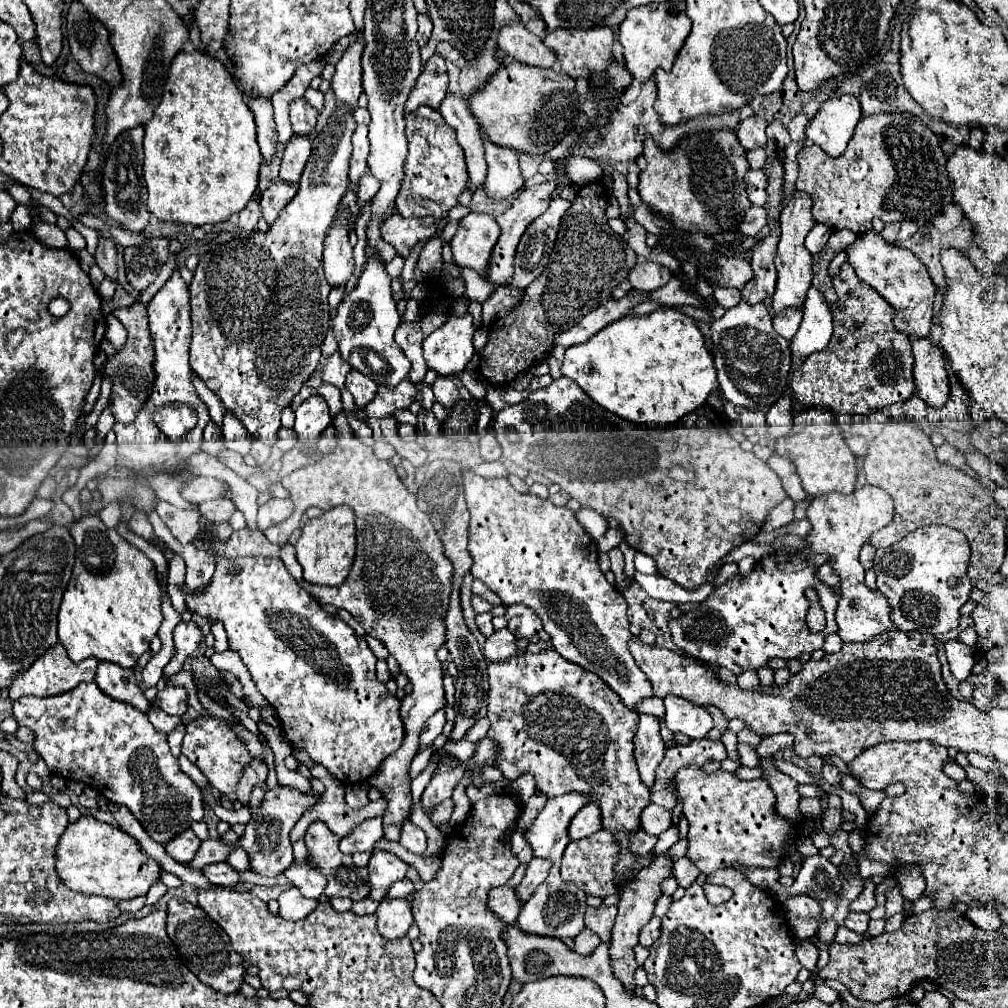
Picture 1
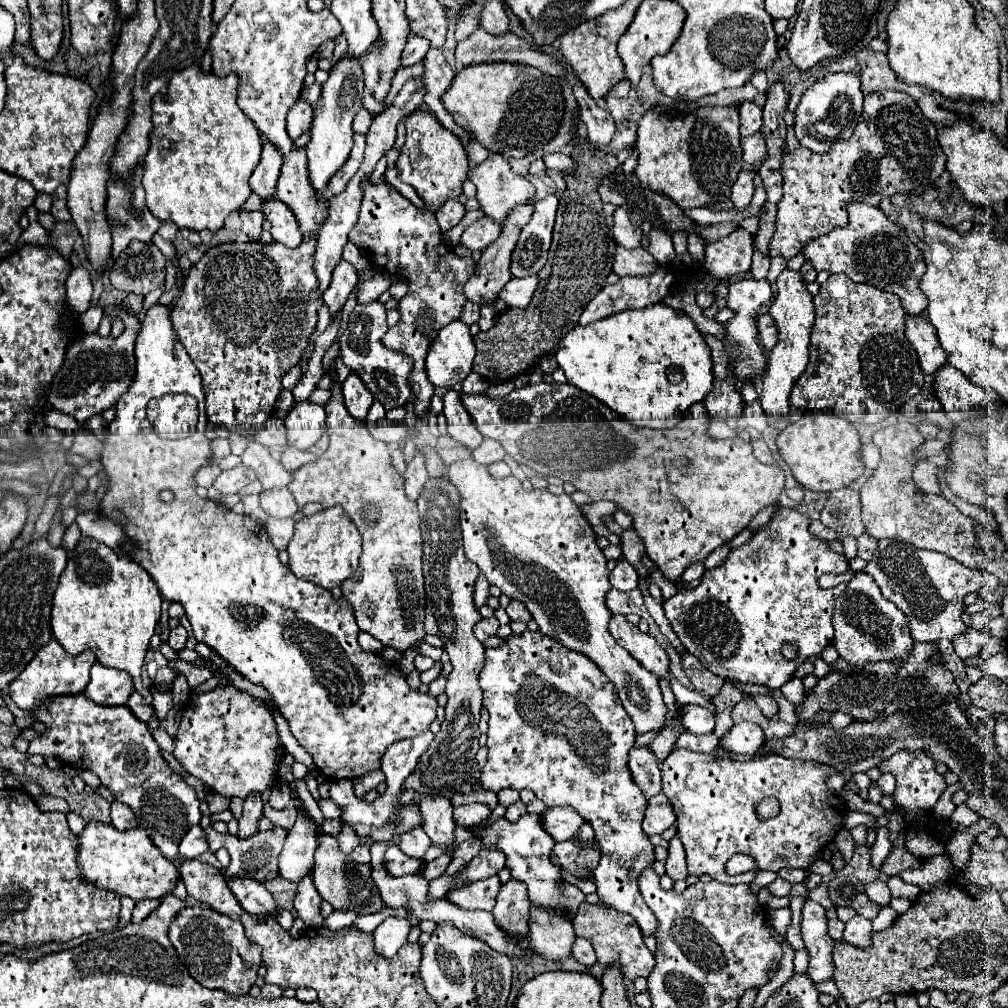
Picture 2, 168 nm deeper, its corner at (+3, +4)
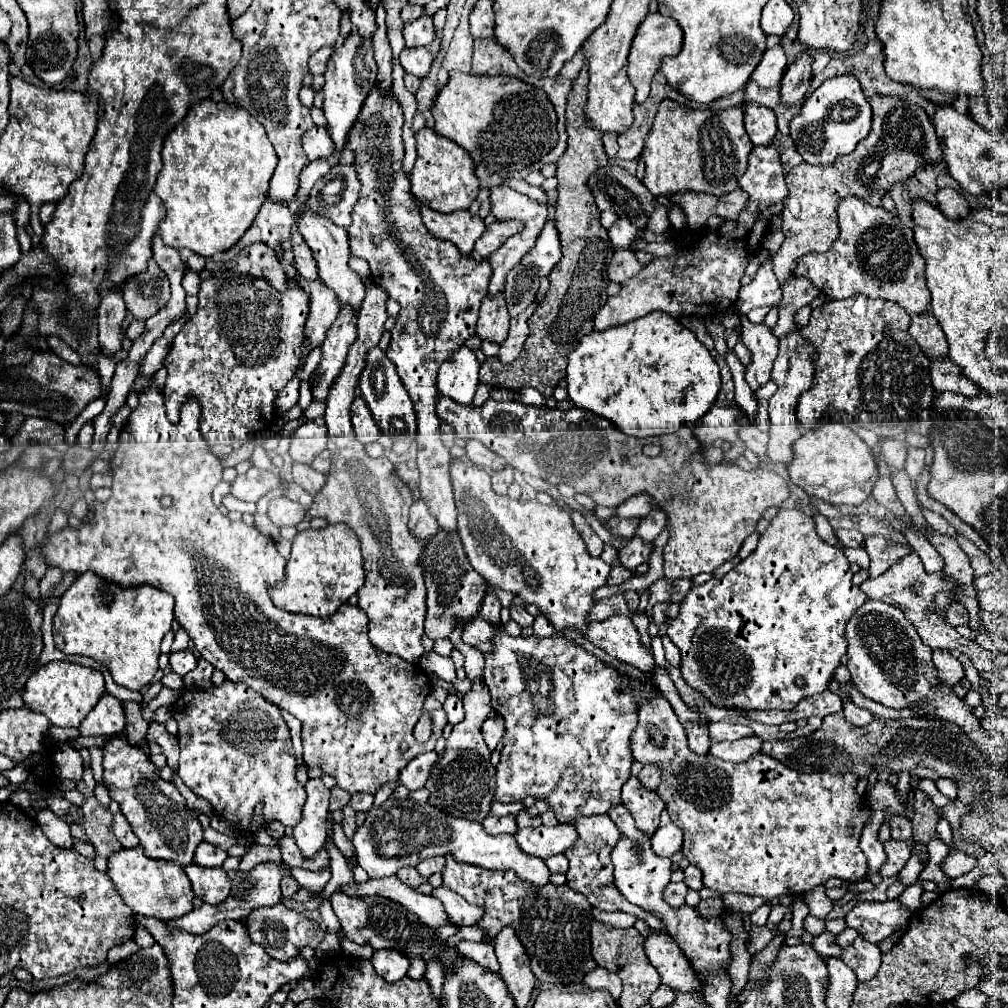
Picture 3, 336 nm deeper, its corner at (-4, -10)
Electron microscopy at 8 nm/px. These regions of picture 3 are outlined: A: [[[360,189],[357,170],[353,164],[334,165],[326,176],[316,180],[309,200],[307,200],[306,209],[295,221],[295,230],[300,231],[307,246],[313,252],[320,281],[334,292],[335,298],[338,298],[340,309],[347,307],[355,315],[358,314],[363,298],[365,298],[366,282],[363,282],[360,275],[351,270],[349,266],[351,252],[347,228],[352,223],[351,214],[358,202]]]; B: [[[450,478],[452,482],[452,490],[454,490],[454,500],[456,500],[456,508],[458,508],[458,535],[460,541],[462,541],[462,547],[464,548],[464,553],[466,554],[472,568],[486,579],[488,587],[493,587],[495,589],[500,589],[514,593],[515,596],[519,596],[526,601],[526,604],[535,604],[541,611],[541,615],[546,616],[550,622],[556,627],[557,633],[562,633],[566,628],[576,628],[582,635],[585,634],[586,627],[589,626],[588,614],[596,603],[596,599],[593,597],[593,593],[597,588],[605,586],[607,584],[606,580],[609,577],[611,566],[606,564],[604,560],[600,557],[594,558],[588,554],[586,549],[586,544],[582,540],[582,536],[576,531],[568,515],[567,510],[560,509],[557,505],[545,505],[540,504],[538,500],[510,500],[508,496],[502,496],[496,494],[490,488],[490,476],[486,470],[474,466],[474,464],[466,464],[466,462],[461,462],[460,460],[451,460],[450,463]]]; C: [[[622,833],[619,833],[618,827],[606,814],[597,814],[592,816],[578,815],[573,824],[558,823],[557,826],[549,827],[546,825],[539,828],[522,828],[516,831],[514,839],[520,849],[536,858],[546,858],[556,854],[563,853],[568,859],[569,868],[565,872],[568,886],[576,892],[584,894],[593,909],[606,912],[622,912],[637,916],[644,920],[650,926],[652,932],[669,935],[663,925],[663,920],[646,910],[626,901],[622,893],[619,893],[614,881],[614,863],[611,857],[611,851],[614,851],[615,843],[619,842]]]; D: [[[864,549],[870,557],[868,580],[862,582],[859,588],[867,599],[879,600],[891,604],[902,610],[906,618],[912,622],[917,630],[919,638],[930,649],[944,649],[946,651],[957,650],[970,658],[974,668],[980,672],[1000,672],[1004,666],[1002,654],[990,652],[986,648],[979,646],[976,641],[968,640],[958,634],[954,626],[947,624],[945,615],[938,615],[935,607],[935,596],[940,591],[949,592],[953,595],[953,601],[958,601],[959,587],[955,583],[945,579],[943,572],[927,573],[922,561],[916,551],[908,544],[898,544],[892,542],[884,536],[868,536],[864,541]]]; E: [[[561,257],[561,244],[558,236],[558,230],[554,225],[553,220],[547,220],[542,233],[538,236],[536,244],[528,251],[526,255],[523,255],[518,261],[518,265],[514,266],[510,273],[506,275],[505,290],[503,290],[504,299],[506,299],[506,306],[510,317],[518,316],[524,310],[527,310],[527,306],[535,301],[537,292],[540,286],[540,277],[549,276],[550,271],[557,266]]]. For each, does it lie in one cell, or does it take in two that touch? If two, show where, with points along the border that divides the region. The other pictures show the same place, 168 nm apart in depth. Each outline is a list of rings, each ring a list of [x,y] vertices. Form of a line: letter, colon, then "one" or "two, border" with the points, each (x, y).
A: two, border (306, 208), (326, 218), (346, 229)
B: one
C: two, border (573, 824), (577, 838), (562, 852)
D: two, border (913, 551), (904, 555), (879, 575), (870, 577)
E: one

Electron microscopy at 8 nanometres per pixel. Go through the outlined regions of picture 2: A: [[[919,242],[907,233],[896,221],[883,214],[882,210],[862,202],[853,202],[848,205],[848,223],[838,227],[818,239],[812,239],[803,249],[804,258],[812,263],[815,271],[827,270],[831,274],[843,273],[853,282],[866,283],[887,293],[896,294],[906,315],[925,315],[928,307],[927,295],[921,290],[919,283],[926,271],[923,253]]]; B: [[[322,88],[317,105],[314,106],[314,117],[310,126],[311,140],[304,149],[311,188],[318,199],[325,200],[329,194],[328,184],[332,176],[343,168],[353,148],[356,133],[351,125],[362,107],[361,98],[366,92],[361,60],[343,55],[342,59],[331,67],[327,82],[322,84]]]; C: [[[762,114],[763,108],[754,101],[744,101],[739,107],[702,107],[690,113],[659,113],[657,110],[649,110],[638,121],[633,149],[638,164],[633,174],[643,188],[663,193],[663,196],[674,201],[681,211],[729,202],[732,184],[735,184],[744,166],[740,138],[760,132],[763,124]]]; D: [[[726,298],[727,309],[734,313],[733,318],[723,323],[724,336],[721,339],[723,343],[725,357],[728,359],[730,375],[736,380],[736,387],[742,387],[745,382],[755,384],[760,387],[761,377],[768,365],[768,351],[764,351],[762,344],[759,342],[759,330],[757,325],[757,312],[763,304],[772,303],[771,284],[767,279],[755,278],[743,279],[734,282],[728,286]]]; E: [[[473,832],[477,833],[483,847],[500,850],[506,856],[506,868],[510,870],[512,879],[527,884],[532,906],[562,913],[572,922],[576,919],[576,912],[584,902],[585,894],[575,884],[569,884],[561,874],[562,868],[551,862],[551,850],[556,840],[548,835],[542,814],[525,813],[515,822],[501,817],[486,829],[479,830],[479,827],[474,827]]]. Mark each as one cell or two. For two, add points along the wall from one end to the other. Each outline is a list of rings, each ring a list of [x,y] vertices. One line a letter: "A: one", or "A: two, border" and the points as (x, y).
A: one
B: one
C: two, border (738, 107), (739, 122), (740, 137)
D: one
E: one

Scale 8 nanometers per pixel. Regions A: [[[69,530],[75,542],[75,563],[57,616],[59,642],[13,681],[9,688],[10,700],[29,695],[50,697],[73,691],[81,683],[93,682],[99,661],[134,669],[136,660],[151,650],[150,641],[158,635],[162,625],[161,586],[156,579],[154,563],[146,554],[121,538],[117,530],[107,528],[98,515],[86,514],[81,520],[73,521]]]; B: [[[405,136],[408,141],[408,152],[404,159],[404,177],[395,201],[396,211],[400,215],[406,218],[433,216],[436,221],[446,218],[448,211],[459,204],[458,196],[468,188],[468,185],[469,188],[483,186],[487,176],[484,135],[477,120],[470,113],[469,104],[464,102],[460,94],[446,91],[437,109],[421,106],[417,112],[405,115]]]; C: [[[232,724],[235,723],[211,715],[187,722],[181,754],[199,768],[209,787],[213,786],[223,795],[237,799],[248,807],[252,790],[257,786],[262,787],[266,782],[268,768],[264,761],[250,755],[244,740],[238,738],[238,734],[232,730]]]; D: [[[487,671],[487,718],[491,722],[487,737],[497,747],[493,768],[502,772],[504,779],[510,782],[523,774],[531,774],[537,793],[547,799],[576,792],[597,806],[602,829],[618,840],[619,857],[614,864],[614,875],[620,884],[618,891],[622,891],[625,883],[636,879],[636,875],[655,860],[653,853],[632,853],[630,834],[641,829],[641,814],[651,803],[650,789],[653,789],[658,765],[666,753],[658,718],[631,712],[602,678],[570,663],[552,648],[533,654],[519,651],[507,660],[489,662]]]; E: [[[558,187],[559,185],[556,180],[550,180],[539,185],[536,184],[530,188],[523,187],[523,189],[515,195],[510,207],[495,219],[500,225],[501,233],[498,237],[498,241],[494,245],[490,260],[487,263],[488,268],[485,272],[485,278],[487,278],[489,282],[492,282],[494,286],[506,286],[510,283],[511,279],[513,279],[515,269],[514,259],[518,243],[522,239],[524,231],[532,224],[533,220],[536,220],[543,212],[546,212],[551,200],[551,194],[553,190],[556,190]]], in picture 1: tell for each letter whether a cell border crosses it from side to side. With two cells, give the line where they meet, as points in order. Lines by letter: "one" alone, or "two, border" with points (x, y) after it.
A: two, border (59, 641), (66, 654), (75, 663), (91, 656), (99, 660)
B: two, border (437, 108), (442, 120), (453, 130), (457, 143), (462, 148), (469, 184)
C: two, border (253, 758), (241, 773), (234, 797)
D: two, border (639, 713), (637, 728), (632, 740), (632, 752), (639, 777), (649, 789)
E: one

